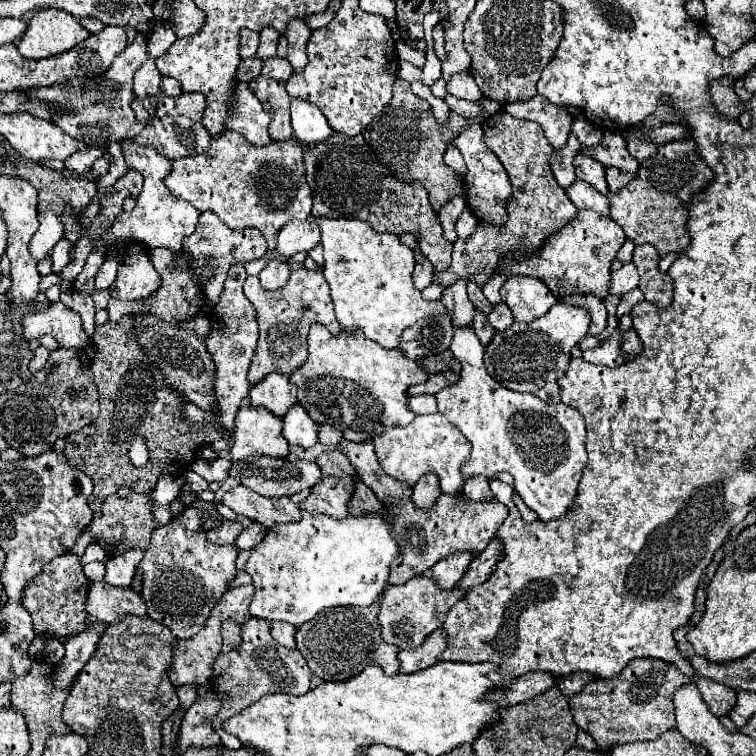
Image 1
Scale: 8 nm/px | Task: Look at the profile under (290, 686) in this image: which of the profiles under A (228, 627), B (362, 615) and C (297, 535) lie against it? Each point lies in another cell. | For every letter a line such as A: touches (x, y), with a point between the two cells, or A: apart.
A: touches (236, 645)
B: touches (305, 660)
C: touches (260, 618)

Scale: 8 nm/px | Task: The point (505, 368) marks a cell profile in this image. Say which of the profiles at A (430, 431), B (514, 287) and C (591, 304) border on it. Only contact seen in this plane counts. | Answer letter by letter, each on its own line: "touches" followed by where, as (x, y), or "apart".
A: apart
B: touches (539, 316)
C: touches (580, 307)

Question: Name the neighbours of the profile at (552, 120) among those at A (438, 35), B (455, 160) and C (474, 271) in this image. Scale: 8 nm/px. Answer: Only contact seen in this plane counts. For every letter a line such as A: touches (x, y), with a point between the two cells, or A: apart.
A: apart
B: apart
C: touches (533, 121)

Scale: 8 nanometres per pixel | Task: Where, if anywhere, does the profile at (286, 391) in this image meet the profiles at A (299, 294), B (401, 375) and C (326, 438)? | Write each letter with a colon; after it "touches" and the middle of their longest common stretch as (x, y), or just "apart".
A: touches (270, 373)
B: touches (295, 387)
C: apart

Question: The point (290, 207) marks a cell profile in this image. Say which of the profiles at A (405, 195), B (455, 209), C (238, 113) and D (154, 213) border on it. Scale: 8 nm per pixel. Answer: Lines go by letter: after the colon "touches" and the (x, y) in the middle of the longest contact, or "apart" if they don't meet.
A: touches (306, 181)
B: apart
C: touches (246, 139)
D: touches (175, 195)

